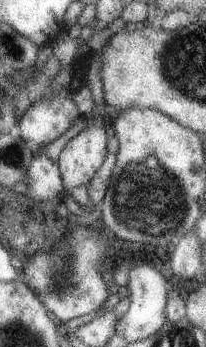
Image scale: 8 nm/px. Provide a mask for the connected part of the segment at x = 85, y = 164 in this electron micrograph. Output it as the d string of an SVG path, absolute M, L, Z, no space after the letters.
M86 127L64 146L58 164L64 192L88 183L109 157L109 135L105 127Z

